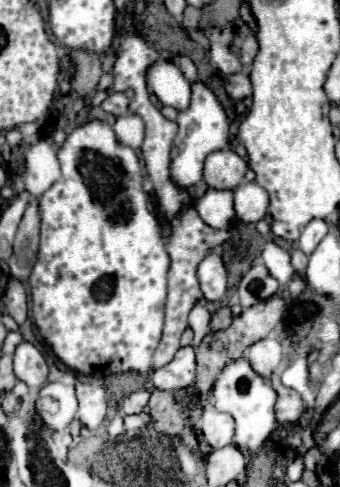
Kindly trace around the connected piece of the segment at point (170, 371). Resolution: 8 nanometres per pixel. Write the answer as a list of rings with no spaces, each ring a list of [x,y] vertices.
[[[182,347],[182,349],[178,349],[178,353],[174,355],[174,359],[168,365],[164,365],[160,369],[154,369],[150,379],[152,379],[154,389],[176,391],[176,389],[190,387],[196,379],[194,375],[196,375],[194,349]]]

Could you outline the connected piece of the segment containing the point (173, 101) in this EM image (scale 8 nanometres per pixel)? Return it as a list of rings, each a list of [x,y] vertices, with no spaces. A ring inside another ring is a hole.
[[[158,59],[152,63],[146,71],[146,83],[162,105],[170,105],[178,111],[190,105],[192,85],[174,59]]]

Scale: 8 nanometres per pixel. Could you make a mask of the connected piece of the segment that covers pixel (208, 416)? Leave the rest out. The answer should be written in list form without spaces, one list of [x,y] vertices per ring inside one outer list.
[[[204,407],[200,417],[200,431],[212,449],[222,449],[234,441],[234,419],[214,407]]]

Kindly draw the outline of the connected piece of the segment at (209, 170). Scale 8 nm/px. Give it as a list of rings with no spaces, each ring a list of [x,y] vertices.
[[[220,149],[208,155],[204,163],[204,181],[214,189],[236,189],[244,181],[248,163],[232,149]]]

